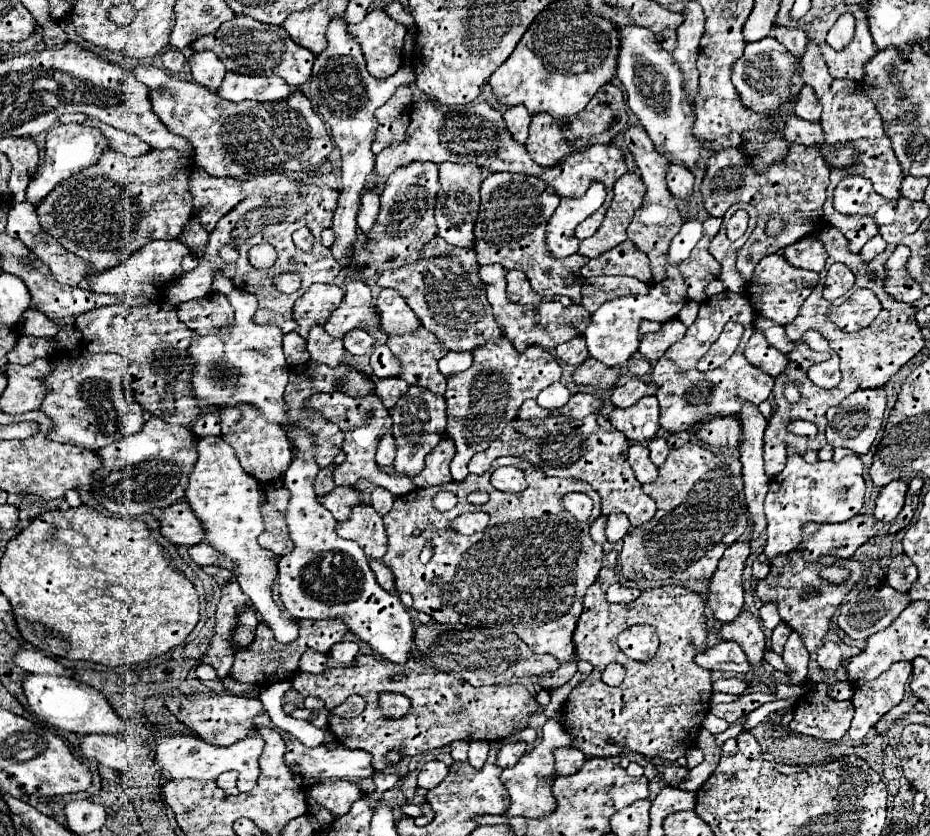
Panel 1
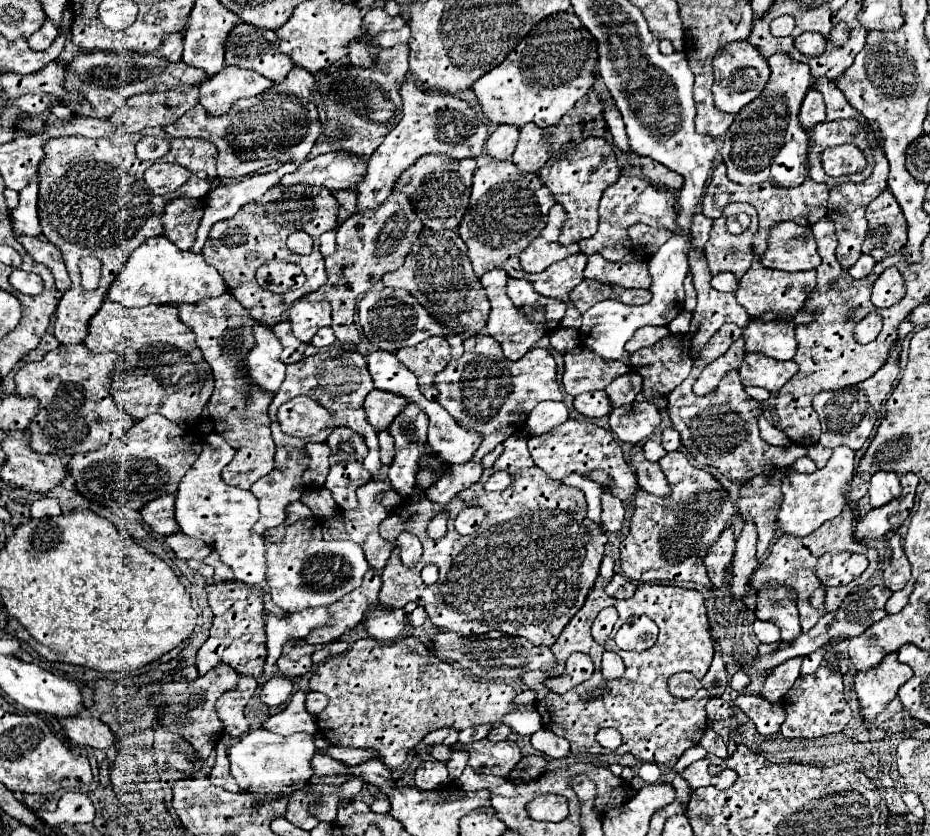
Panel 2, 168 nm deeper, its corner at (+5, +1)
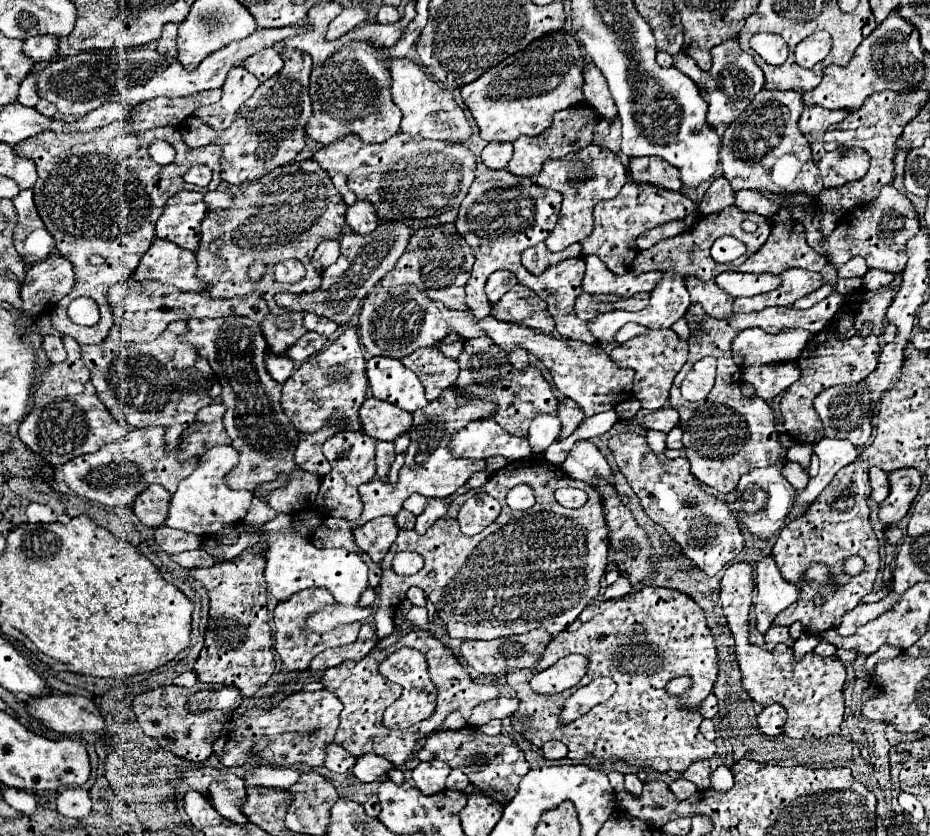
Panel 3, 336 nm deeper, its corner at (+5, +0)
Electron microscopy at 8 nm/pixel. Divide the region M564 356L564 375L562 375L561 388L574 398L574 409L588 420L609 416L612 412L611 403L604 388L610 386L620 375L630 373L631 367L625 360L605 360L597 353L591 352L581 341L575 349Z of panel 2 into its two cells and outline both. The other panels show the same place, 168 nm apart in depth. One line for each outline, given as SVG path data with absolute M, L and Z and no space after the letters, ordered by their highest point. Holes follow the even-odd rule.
M582 341L563 356L561 388L575 398L581 393L603 391L620 375L630 373L631 370L625 360L605 360L591 352Z
M603 391L581 393L574 398L574 409L588 420L609 416L612 412L610 400Z

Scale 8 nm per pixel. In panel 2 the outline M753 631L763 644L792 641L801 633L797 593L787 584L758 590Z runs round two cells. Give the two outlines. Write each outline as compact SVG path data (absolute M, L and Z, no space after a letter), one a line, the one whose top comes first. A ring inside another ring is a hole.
M787 584L758 590L756 617L759 621L770 621L778 626L782 641L792 641L801 633L797 607L797 593Z
M758 618L754 621L753 631L757 640L763 644L779 643L782 641L780 637L780 631L775 623L770 621L759 621Z

